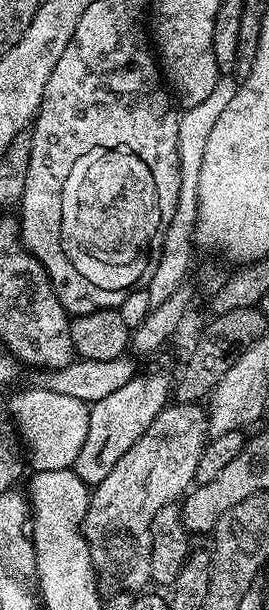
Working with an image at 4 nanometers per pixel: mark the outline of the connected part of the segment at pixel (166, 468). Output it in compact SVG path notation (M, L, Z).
M168 403L167 407L161 410L161 414L153 418L149 430L145 430L145 434L141 434L141 438L137 438L137 442L133 442L129 450L125 450L117 466L113 466L112 472L106 476L105 482L94 485L81 531L91 551L95 578L99 582L100 589L111 594L114 592L135 594L151 584L149 562L153 558L151 537L153 514L157 514L161 506L178 501L192 487L197 470L197 458L201 458L201 450L208 438L207 410L202 403Z

